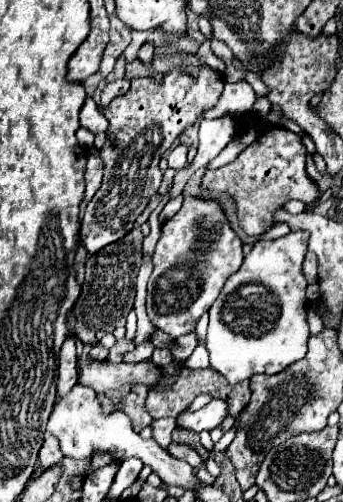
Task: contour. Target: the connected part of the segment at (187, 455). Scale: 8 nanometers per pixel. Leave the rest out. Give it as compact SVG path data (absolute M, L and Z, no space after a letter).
M170 443L170 445L168 445L168 453L170 453L172 457L176 457L176 459L182 459L182 461L190 463L194 469L200 469L200 467L202 467L202 459L200 459L200 455L198 455L192 447L188 447L188 445Z

